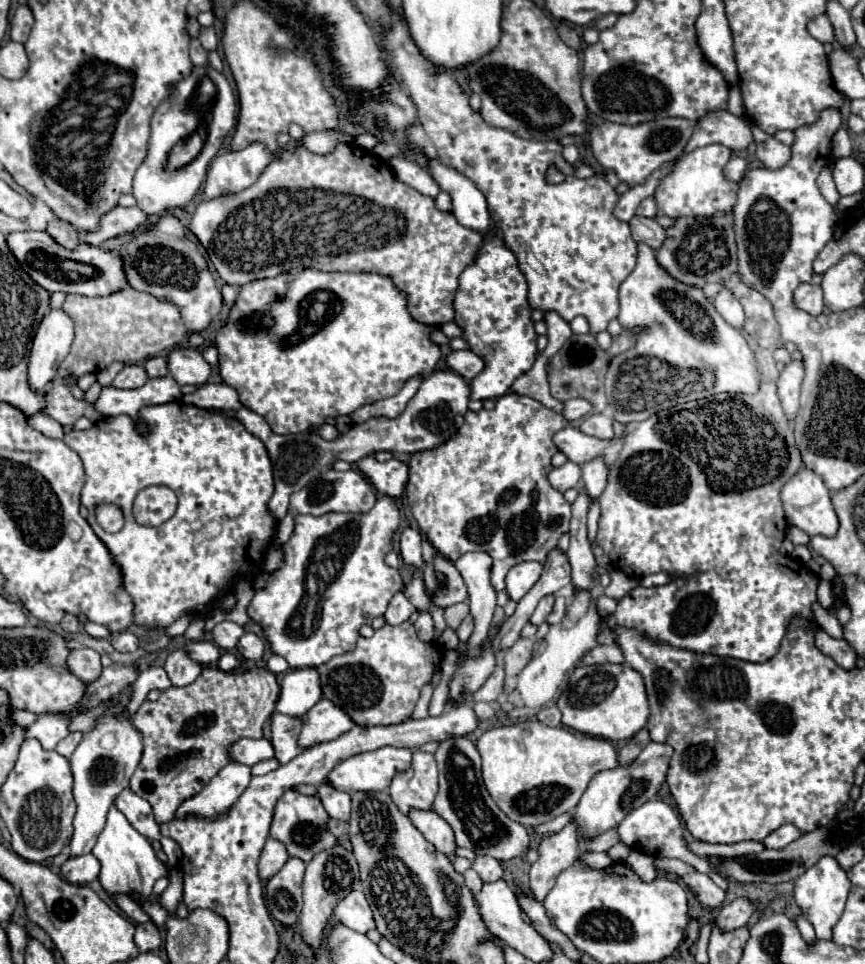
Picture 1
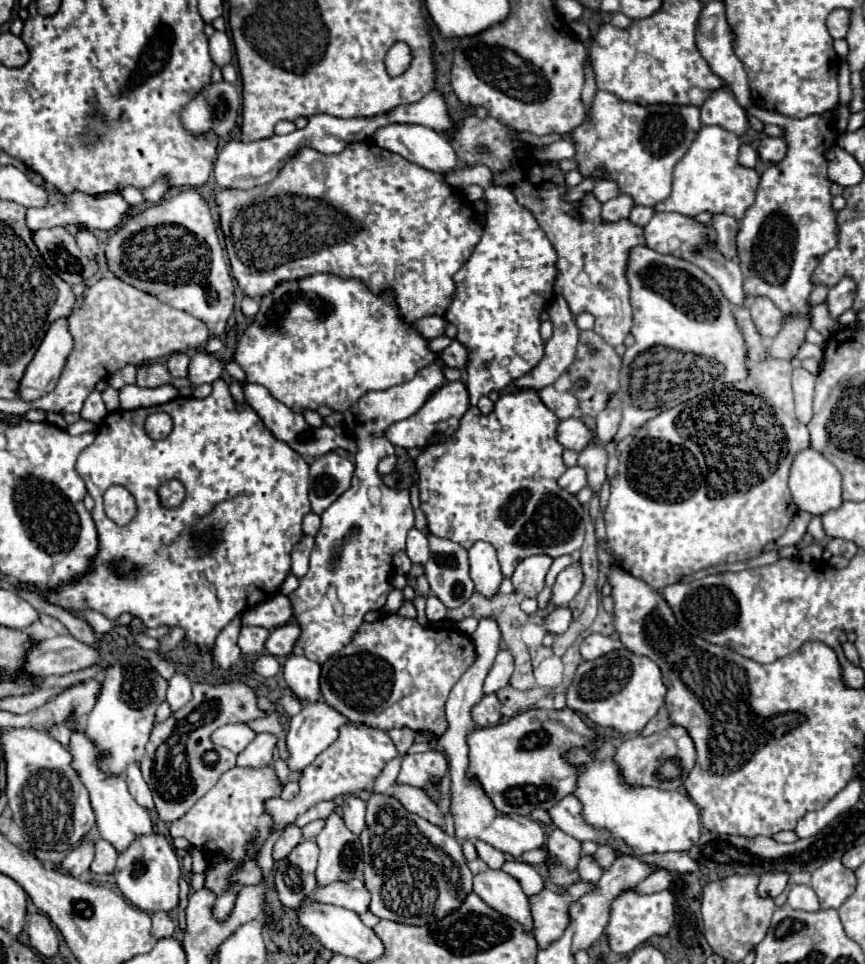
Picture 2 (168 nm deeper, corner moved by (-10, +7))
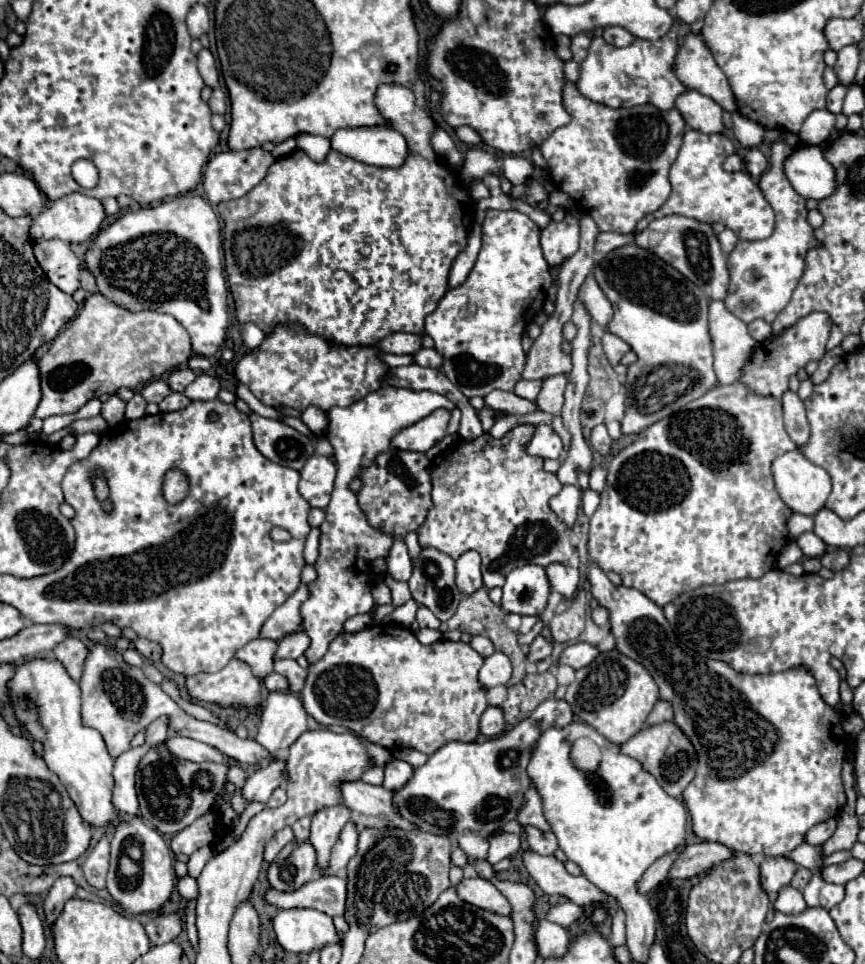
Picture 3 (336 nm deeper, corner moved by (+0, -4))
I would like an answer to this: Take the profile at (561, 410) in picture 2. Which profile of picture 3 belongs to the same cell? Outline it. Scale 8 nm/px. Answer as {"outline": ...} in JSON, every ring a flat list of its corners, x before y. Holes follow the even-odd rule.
{"outline":[[492,390,484,400,490,408,500,410,508,416,520,416,520,414,530,414,540,410,534,400,526,400,516,396,514,392,504,392,504,390]]}

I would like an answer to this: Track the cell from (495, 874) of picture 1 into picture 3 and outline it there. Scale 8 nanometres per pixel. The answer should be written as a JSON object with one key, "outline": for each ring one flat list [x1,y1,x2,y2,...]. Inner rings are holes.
{"outline":[[466,832,458,838,458,846,466,852,468,860,486,860,488,856,488,840,482,834]]}

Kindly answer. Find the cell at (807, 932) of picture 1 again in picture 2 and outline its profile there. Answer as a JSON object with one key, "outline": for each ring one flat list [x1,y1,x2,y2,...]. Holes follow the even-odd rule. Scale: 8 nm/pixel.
{"outline":[[794,885,788,893,788,901,786,901,792,909,804,909,804,911,818,911,818,897,814,893,812,887,808,885]]}

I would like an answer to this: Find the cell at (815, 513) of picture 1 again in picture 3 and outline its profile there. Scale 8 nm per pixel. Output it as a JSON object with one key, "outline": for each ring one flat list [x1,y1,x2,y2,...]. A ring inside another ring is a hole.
{"outline":[[792,450,792,452,778,456,772,464,772,474,776,482,776,492,780,494,780,498,792,512,814,516,818,510,824,508,826,498,830,494,830,476,824,468,806,460,800,450]]}

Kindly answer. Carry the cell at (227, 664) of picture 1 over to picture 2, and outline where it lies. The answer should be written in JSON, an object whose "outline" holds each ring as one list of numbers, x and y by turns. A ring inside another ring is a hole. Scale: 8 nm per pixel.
{"outline":[[260,655,254,661,254,669,256,673,260,673,262,677,274,677,280,671,280,663,272,657,272,655]]}

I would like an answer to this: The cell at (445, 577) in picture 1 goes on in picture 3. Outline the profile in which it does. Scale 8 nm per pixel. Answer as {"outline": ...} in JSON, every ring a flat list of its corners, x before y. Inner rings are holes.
{"outline":[[436,548,422,550,408,586,412,598,430,608,442,622,454,616,462,600,462,592,454,582,454,560]]}

